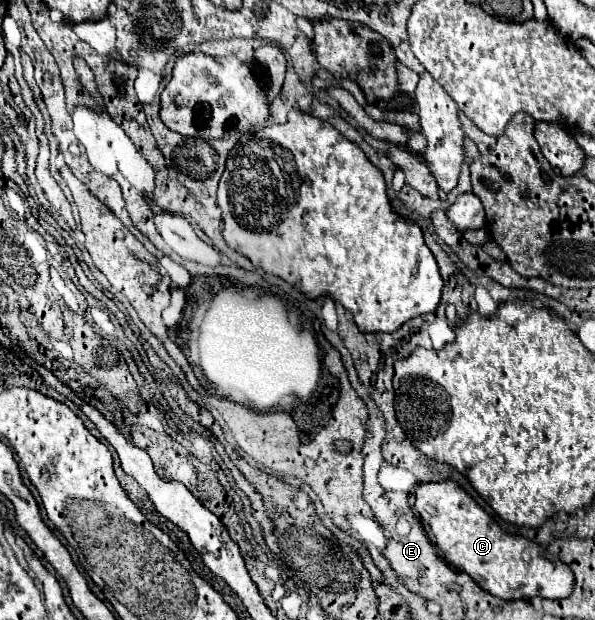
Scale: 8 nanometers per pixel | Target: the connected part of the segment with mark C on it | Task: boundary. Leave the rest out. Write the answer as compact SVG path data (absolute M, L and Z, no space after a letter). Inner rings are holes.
M444 480L444 482L426 482L418 486L418 494L416 494L416 502L414 508L416 512L420 512L422 522L428 522L432 534L434 534L434 542L440 548L440 552L444 552L444 560L448 564L452 564L458 570L468 572L482 590L490 592L492 596L498 596L502 600L530 600L534 596L540 598L566 598L572 592L574 586L574 576L572 570L568 568L568 564L550 558L534 540L528 540L524 536L514 536L506 530L500 530L500 526L474 502L474 498L464 492L464 488L460 488L456 482ZM524 550L530 550L530 558L526 560L522 556Z

